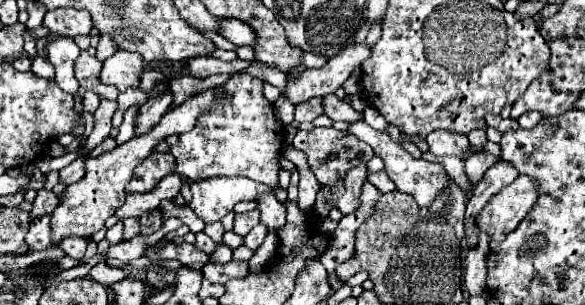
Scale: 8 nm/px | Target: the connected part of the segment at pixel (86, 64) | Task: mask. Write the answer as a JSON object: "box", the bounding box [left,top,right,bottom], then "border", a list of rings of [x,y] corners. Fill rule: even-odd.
{"box":[74,50,118,100],"border":[[[82,50],[80,56],[74,62],[76,80],[80,82],[80,88],[92,90],[92,92],[96,92],[102,98],[116,100],[118,98],[118,90],[100,82],[100,68],[102,68],[102,62],[96,60],[94,56],[90,56],[86,50]]]}

